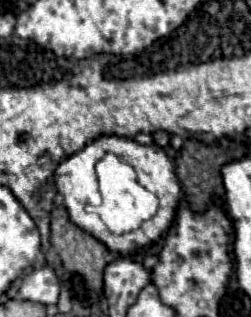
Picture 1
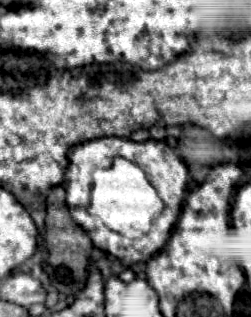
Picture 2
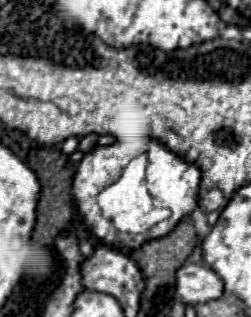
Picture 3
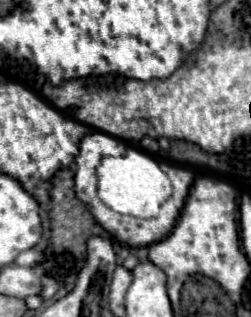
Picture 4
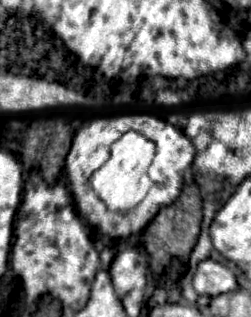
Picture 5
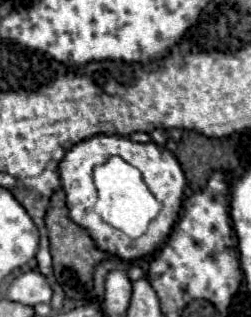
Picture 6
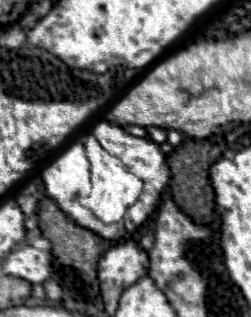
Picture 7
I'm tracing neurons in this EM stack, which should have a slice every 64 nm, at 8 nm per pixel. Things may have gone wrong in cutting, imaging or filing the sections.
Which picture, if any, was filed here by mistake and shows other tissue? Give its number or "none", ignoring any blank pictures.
none

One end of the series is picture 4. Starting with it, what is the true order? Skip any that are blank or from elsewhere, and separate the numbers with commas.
4, 2, 6, 5, 1, 7, 3

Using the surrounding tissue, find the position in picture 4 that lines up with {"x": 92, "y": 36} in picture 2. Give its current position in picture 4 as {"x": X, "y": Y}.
{"x": 87, "y": 45}

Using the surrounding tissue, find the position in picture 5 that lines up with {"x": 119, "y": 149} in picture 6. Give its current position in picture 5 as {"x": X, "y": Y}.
{"x": 129, "y": 125}

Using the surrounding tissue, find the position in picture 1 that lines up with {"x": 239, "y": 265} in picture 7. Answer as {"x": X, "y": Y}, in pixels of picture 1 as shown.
{"x": 246, "y": 273}

